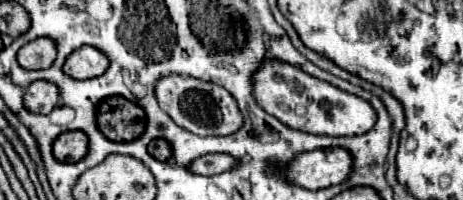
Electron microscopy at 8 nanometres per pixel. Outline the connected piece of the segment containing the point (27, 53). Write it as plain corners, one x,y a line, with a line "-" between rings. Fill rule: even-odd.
37,38
25,44
17,52
17,60
27,70
43,70
49,68
57,58
57,44
51,38

